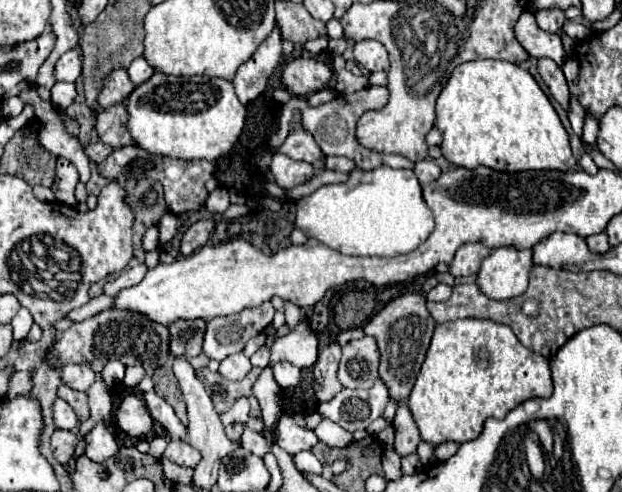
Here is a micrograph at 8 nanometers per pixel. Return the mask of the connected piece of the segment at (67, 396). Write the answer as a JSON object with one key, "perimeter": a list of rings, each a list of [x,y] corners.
{"perimeter":[[[61,383],[61,385],[59,385],[59,389],[57,389],[57,397],[65,399],[65,401],[67,401],[67,403],[69,403],[69,405],[75,409],[75,413],[79,415],[79,419],[81,419],[81,421],[89,417],[87,393],[83,393],[83,391],[75,391],[75,389],[67,387],[65,383]]]}

